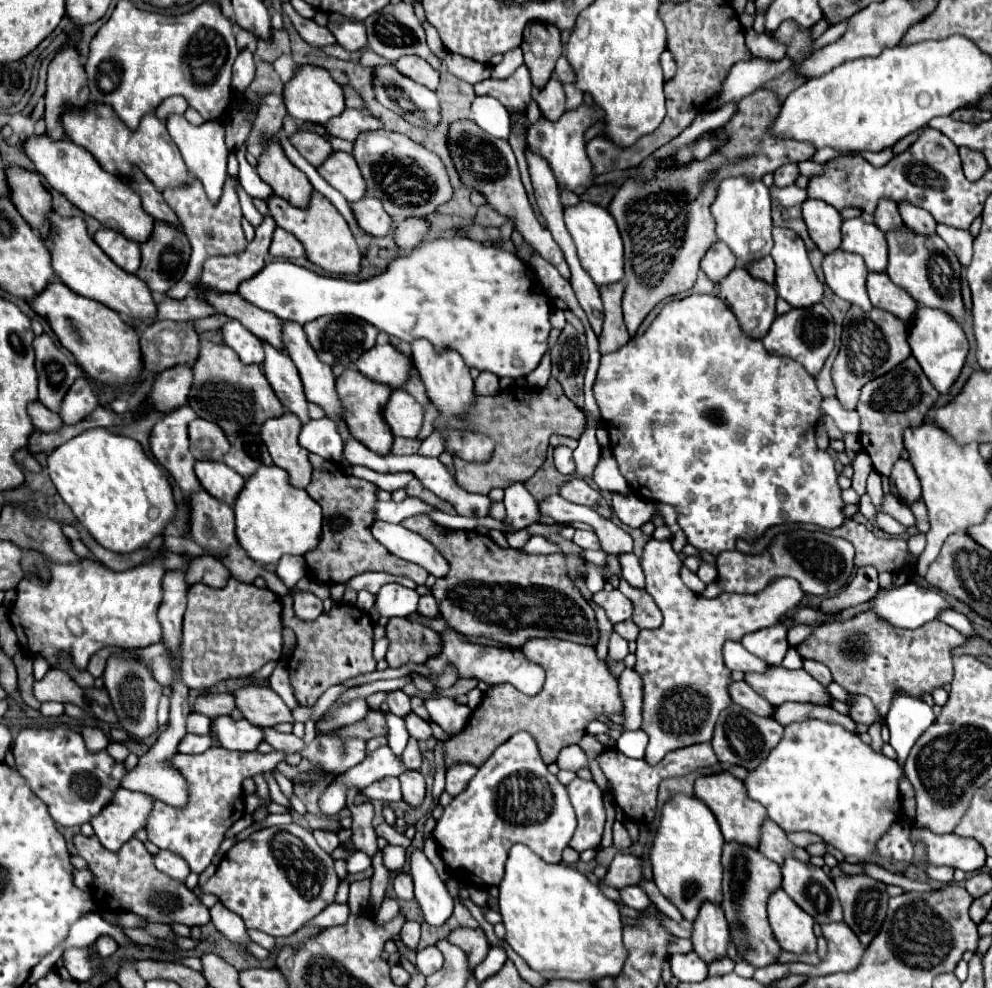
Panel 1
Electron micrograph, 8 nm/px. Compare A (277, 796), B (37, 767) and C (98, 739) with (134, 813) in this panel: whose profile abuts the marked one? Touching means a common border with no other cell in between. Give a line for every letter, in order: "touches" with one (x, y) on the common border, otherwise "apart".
A: apart
B: touches (106, 804)
C: apart

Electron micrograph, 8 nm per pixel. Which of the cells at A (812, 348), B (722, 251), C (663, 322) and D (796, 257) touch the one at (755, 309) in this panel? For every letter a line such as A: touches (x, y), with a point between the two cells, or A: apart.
A: touches (769, 327)
B: touches (727, 275)
C: touches (736, 319)
D: touches (776, 291)

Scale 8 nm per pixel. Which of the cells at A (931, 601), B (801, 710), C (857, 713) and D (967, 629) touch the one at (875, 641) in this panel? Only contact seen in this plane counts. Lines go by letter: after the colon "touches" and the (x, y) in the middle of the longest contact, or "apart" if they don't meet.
A: touches (897, 627)
B: apart
C: touches (868, 697)
D: touches (952, 627)

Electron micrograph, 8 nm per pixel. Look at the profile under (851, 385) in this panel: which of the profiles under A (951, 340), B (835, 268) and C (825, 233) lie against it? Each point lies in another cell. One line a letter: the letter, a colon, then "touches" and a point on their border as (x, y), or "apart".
A: touches (908, 342)
B: touches (861, 308)
C: apart

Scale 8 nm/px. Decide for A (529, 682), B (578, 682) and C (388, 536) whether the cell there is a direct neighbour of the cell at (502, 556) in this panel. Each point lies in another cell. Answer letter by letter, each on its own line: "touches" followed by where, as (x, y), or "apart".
A: touches (456, 630)
B: touches (557, 638)
C: touches (431, 544)

